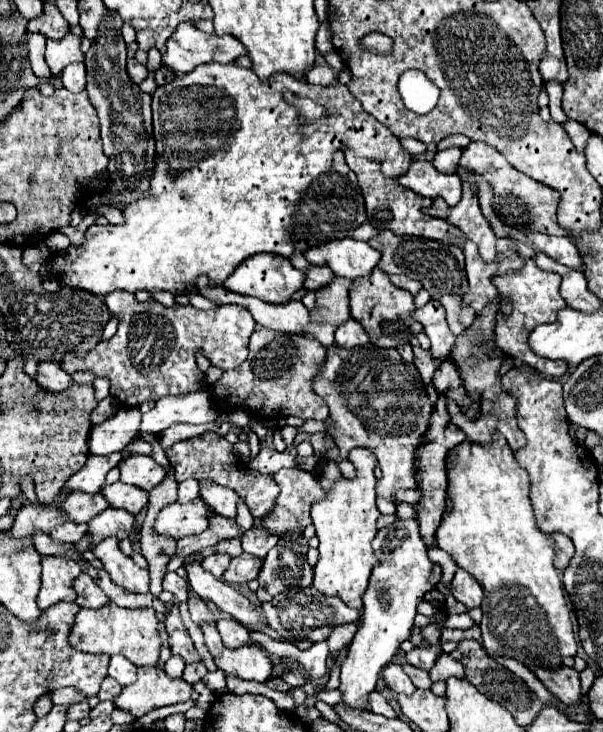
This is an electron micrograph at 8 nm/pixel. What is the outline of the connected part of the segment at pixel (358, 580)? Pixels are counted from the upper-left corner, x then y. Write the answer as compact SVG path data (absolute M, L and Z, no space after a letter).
M356 447L348 453L348 461L356 467L356 479L340 477L324 495L324 499L312 505L312 521L316 527L316 537L320 539L320 561L314 567L314 587L324 595L340 597L348 607L362 612L362 595L368 587L372 567L376 557L372 551L372 539L376 537L376 519L380 511L376 509L376 477L374 465L376 457L364 449Z

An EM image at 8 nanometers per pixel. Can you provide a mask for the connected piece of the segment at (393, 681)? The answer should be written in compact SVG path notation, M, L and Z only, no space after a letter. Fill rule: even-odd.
M390 663L390 665L386 665L384 669L382 669L382 677L384 677L384 681L386 681L386 685L392 689L392 691L396 691L396 693L414 693L416 691L416 687L412 685L412 681L408 679L408 675L404 675L404 671L402 671L402 667L400 665L396 665L396 663Z

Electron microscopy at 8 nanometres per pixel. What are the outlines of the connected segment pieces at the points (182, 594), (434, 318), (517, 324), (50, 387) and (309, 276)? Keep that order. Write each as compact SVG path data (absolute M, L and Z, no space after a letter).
M166 573L164 577L164 591L170 591L180 601L188 599L188 581L176 573Z
M430 299L424 307L414 309L412 311L412 319L416 319L418 323L424 325L424 333L430 337L432 341L432 357L440 363L442 359L446 359L450 355L450 349L454 347L456 337L452 335L448 323L446 323L446 311L444 307Z
M518 243L518 251L520 251L520 255L524 259L524 267L518 269L518 271L506 273L506 275L496 276L493 279L494 286L498 287L500 295L504 299L506 297L512 299L512 313L508 317L500 315L500 319L496 321L496 337L494 337L494 341L508 357L518 359L518 361L530 365L532 369L558 379L568 371L568 363L563 360L554 361L536 355L528 345L528 337L530 337L530 331L534 327L538 327L542 323L554 323L556 313L566 305L566 301L560 297L560 291L558 291L560 275L538 269L536 263L534 263L534 251L528 245Z
M42 361L38 363L38 373L34 377L46 391L54 391L54 393L60 393L64 389L70 387L70 381L72 377L62 371L60 363L56 361Z
M312 265L308 267L306 271L306 279L304 279L304 289L310 289L310 291L316 291L318 287L322 287L324 283L330 283L330 279L334 279L336 275L324 267L324 265Z

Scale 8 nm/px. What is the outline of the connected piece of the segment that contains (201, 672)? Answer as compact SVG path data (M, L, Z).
M190 663L190 665L184 667L184 679L186 679L188 683L192 683L192 685L198 683L204 675L206 675L204 663Z

